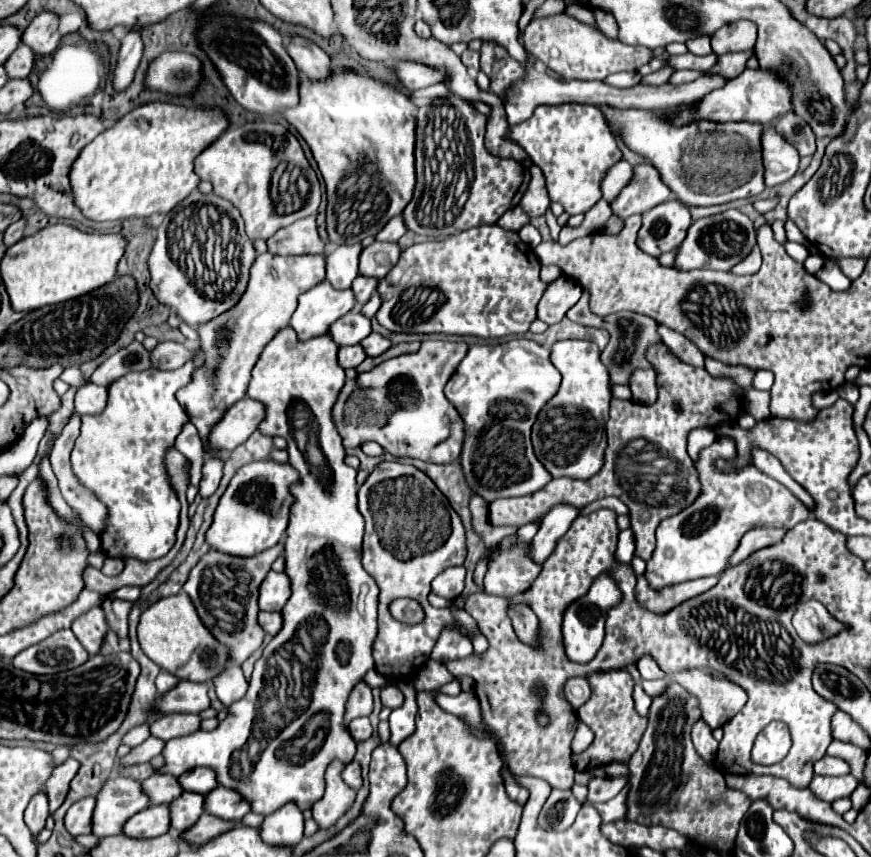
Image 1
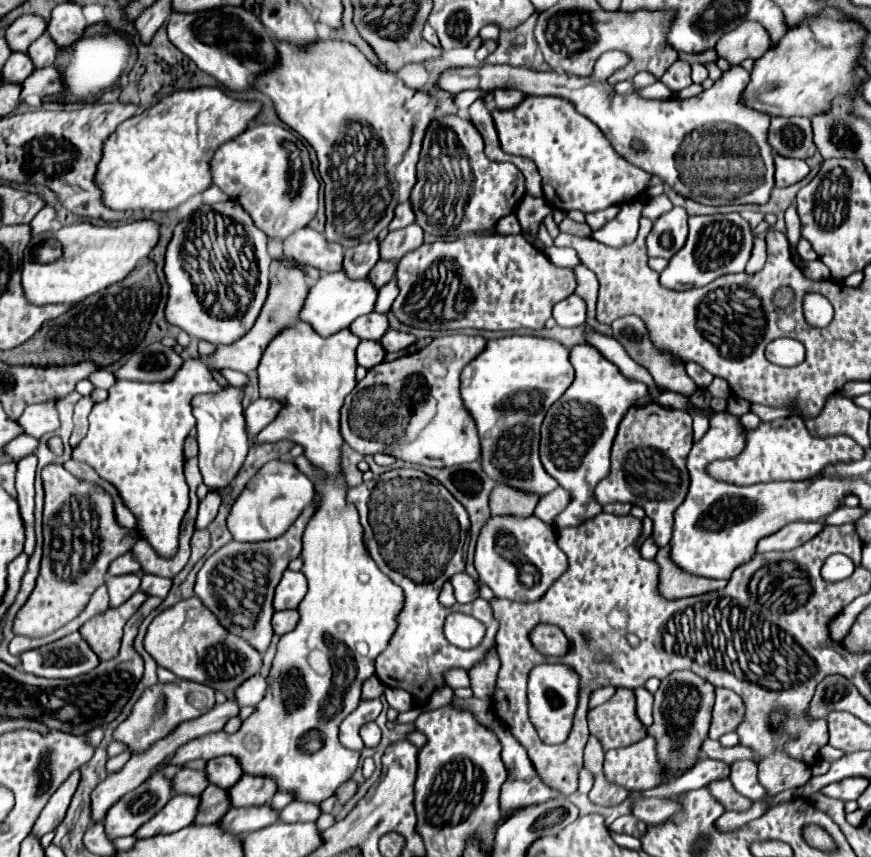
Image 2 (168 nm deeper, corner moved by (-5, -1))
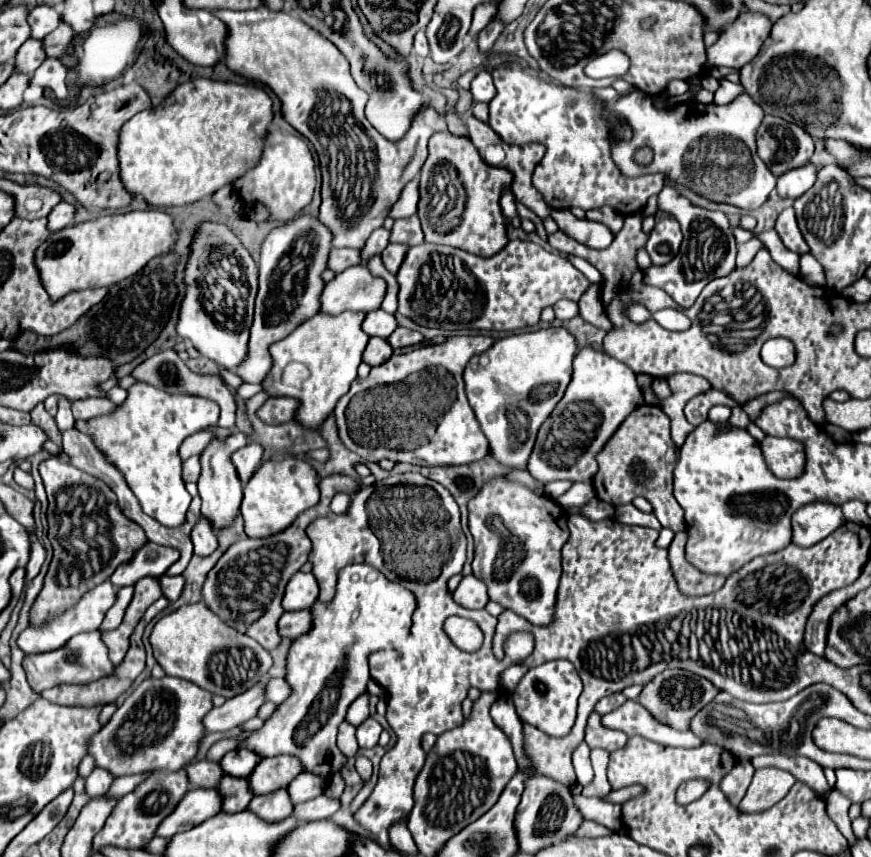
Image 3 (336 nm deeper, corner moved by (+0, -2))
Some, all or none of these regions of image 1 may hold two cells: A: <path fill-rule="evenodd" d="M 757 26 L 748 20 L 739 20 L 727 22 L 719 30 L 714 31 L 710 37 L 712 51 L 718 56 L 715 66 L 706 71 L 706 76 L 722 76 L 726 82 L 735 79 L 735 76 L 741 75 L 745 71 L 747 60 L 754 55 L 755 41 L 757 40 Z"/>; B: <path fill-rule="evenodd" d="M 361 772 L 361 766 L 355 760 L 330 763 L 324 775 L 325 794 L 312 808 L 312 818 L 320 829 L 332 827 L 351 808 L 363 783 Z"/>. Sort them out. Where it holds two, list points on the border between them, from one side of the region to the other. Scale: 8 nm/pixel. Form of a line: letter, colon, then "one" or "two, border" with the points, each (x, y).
A: two, border (752, 50), (726, 52), (718, 56)
B: two, border (346, 763), (341, 771), (341, 777), (356, 792)

